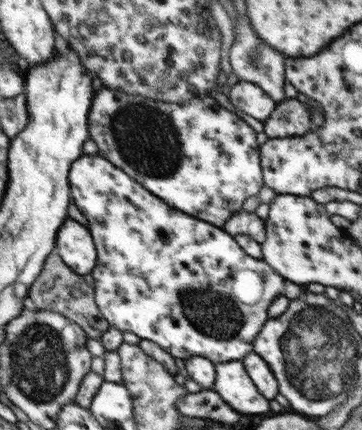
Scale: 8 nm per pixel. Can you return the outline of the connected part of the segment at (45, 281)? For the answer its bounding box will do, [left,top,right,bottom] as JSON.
[28,249,110,339]

